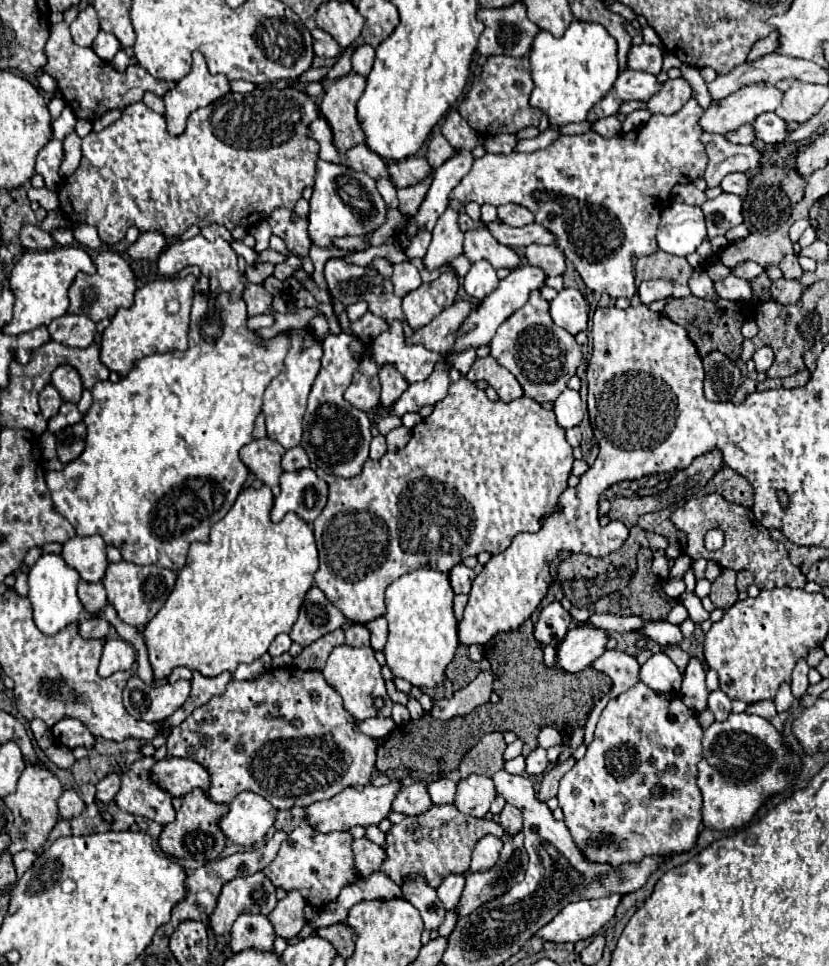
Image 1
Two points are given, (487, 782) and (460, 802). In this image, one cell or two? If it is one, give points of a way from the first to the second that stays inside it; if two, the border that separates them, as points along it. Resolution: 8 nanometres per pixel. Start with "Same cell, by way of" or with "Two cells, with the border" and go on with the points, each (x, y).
Same cell, by way of (473, 794)

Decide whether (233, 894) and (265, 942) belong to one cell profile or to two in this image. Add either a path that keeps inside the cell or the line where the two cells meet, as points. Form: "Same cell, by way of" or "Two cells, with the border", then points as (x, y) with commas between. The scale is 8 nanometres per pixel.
Two cells, with the border (227, 940), (230, 938), (230, 932), (233, 923), (237, 920), (237, 917), (239, 917), (239, 915), (242, 915), (243, 913), (248, 913), (267, 916)

